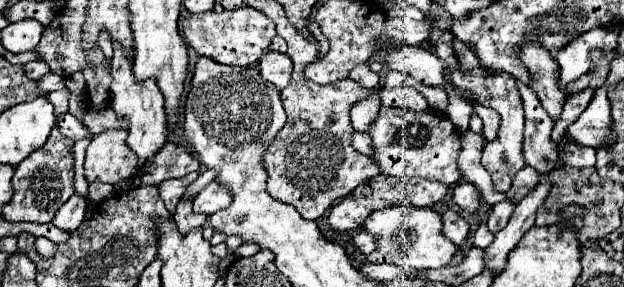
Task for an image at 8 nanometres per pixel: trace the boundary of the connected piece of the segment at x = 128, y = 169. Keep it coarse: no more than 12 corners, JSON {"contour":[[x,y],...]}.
{"contour":[[125,130],[91,140],[87,182],[117,184],[133,176],[137,158]]}

